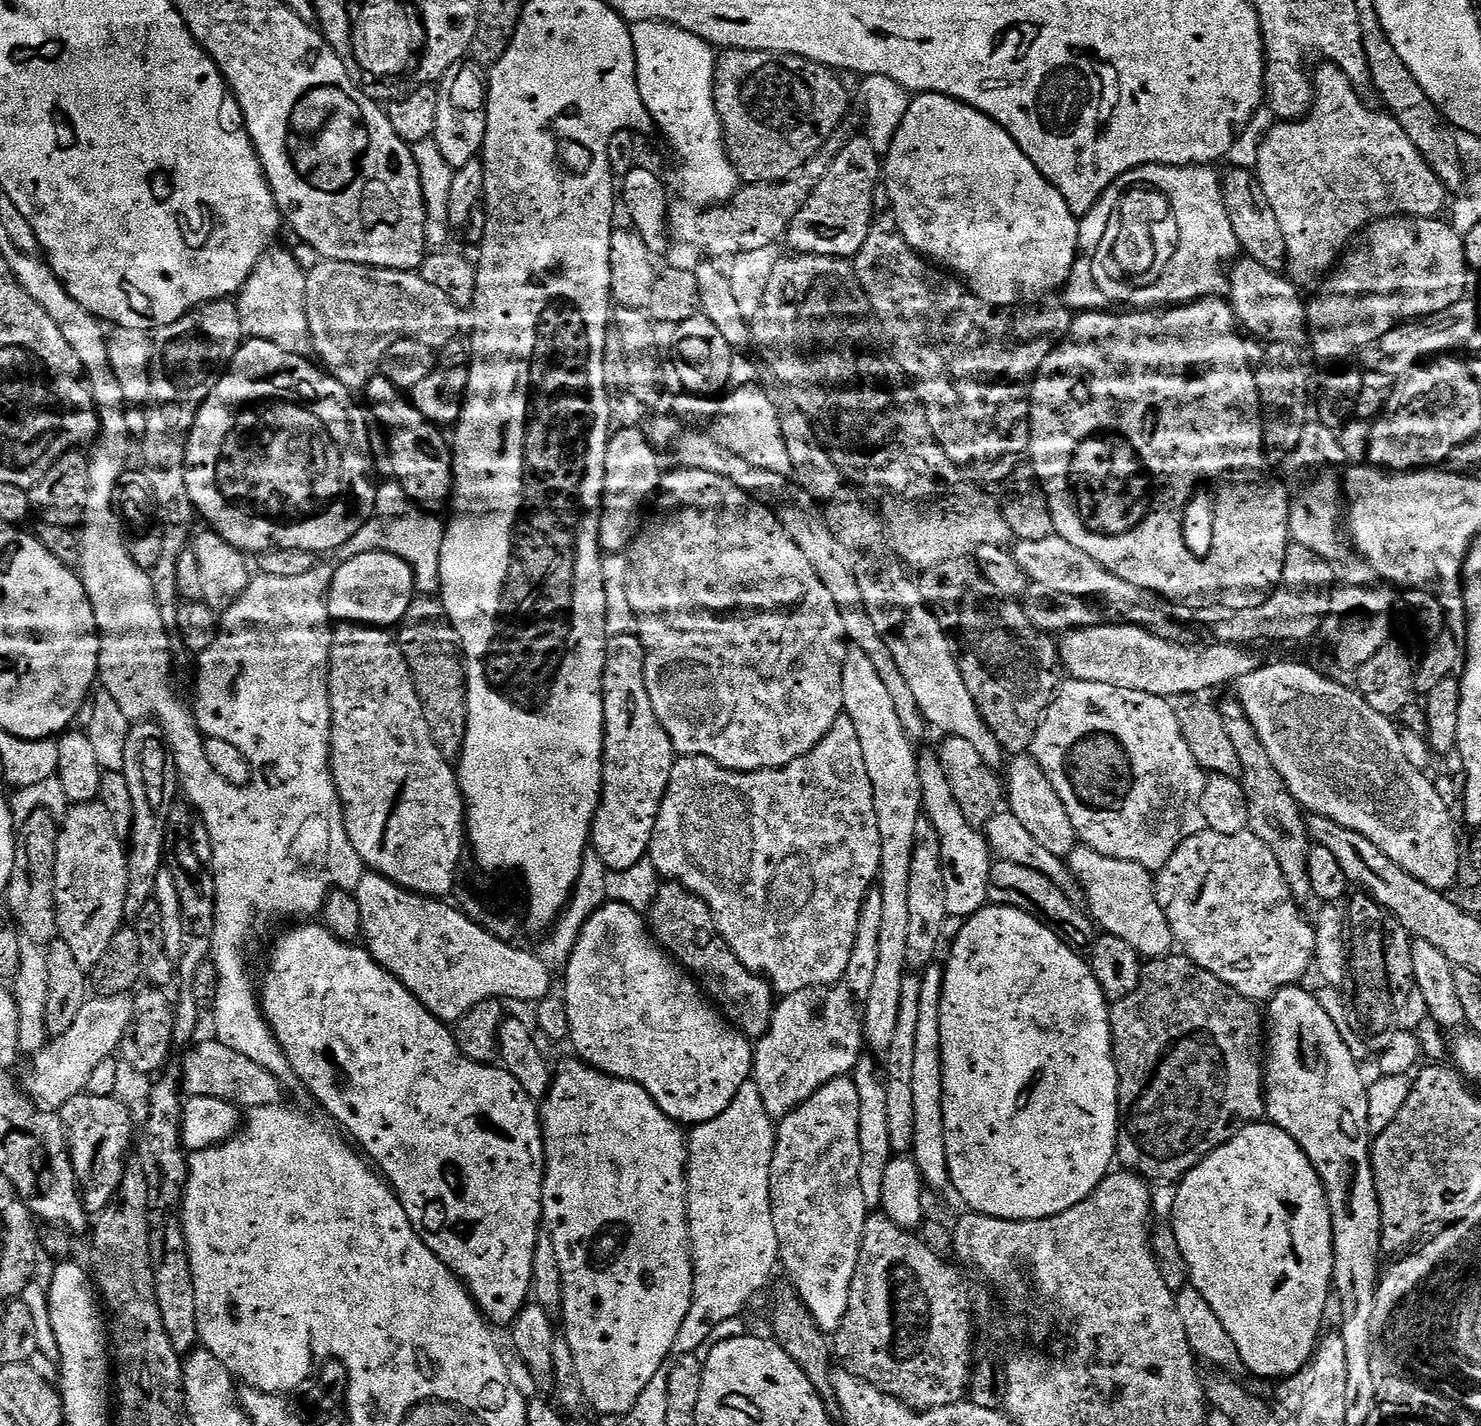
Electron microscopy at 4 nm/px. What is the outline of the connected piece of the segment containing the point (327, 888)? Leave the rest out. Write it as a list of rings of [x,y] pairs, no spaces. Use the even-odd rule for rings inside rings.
[[[96,484],[96,496],[92,496],[92,512],[84,512],[84,523],[88,525],[88,536],[78,536],[78,546],[80,546],[80,568],[78,567],[78,575],[86,594],[90,598],[90,606],[94,610],[94,618],[96,619],[96,631],[100,634],[100,670],[98,673],[99,683],[102,685],[103,691],[110,694],[110,698],[114,698],[114,702],[118,702],[118,710],[122,710],[122,714],[126,714],[129,722],[154,722],[156,727],[162,733],[162,739],[170,749],[170,760],[174,765],[175,773],[178,777],[179,787],[188,795],[188,800],[194,807],[200,811],[200,816],[204,819],[204,828],[208,831],[208,840],[212,843],[212,864],[210,860],[210,871],[212,874],[212,881],[214,882],[214,890],[216,891],[216,921],[214,922],[214,934],[212,935],[212,954],[210,957],[211,967],[216,967],[216,1001],[212,1004],[212,1024],[216,1027],[214,1032],[215,1039],[220,1040],[230,1050],[234,1050],[238,1054],[242,1054],[246,1058],[250,1058],[250,1062],[258,1062],[258,1066],[262,1066],[267,1072],[274,1072],[277,1074],[284,1074],[289,1071],[288,1060],[284,1057],[284,1051],[280,1049],[280,1043],[276,1041],[276,1037],[272,1035],[272,1027],[268,1024],[267,1018],[264,1017],[264,1009],[260,1007],[260,998],[258,995],[257,985],[252,985],[252,976],[248,973],[248,960],[244,957],[244,947],[252,940],[252,935],[256,932],[256,927],[259,924],[264,924],[268,920],[268,916],[304,916],[300,918],[312,918],[312,916],[321,911],[324,906],[324,900],[329,892],[334,889],[334,881],[340,880],[340,872],[344,872],[344,868],[352,868],[352,852],[354,846],[350,842],[350,838],[346,834],[346,826],[344,825],[344,805],[340,803],[340,795],[336,789],[335,782],[332,781],[332,776],[324,776],[324,780],[312,780],[312,784],[308,784],[307,778],[304,780],[305,788],[296,788],[296,792],[288,792],[288,796],[284,796],[284,788],[280,788],[280,792],[276,792],[276,787],[268,788],[267,786],[254,786],[251,782],[237,786],[234,784],[227,784],[223,778],[216,773],[214,768],[210,766],[210,762],[204,753],[204,746],[202,743],[202,733],[196,727],[195,715],[190,714],[190,710],[184,706],[180,701],[180,696],[176,693],[176,688],[172,685],[172,668],[174,669],[173,649],[168,648],[168,636],[170,636],[169,629],[165,628],[162,618],[159,616],[159,607],[156,604],[154,590],[151,586],[151,578],[149,573],[138,566],[138,562],[134,562],[134,558],[130,558],[128,553],[128,541],[126,536],[116,536],[116,528],[112,528],[112,524],[108,524],[108,516],[104,516],[104,512],[96,512],[96,504],[104,504],[104,500],[100,500],[100,484]]]

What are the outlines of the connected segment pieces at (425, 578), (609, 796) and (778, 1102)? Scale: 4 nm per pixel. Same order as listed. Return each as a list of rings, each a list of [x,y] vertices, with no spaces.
[[[389,482],[381,483],[376,489],[376,501],[372,516],[350,538],[350,542],[337,548],[334,556],[337,561],[343,562],[350,558],[358,558],[358,554],[371,552],[385,552],[394,554],[410,566],[414,574],[417,593],[421,596],[436,596],[440,591],[440,563],[442,562],[442,542],[446,524],[439,520],[436,514],[425,510],[412,501],[400,484]]]
[[[639,635],[609,636],[604,663],[604,759],[600,805],[592,819],[590,844],[611,871],[629,870],[648,856],[655,819],[674,763],[672,740],[658,722],[646,694],[646,654]]]
[[[785,995],[772,1009],[772,1021],[766,1035],[754,1044],[751,1079],[756,1081],[758,1094],[762,1094],[762,1106],[769,1116],[789,1116],[806,1098],[810,1098],[822,1086],[834,1078],[855,1073],[856,1064],[862,1058],[862,1016],[859,1011],[853,1016],[826,1018],[822,1014],[822,1036],[810,1034],[806,1050],[798,1048],[798,1020],[792,1016],[792,1000]]]

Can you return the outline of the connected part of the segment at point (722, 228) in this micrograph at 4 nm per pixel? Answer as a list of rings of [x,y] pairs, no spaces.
[[[843,134],[831,136],[824,143],[824,150],[821,155],[806,162],[806,166],[801,168],[796,175],[791,176],[789,180],[781,180],[778,184],[744,184],[737,191],[736,195],[726,204],[717,204],[710,208],[701,208],[699,204],[682,200],[673,199],[668,206],[668,235],[677,244],[694,246],[705,257],[720,258],[716,256],[728,256],[735,258],[746,254],[748,251],[762,250],[763,247],[773,247],[779,245],[787,237],[788,228],[792,225],[792,220],[802,210],[802,206],[812,196],[812,192],[822,182],[822,178],[828,172],[828,165],[839,152],[843,152],[848,145],[849,137]]]

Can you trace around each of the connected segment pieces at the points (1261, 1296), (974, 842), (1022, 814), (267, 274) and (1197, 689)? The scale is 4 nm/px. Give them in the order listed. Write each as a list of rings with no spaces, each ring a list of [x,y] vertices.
[[[1253,1122],[1245,1124],[1235,1134],[1229,1135],[1222,1146],[1208,1153],[1204,1159],[1198,1161],[1189,1172],[1175,1185],[1176,1201],[1172,1204],[1172,1216],[1176,1221],[1172,1224],[1172,1232],[1176,1235],[1176,1248],[1188,1267],[1191,1287],[1199,1292],[1206,1300],[1210,1310],[1217,1315],[1226,1334],[1230,1336],[1238,1354],[1241,1365],[1249,1368],[1258,1375],[1278,1376],[1277,1378],[1292,1378],[1299,1368],[1307,1365],[1317,1346],[1321,1335],[1321,1318],[1323,1308],[1327,1306],[1330,1289],[1334,1284],[1334,1265],[1332,1263],[1332,1228],[1331,1217],[1328,1214],[1328,1197],[1324,1186],[1320,1183],[1320,1176],[1312,1169],[1308,1161],[1308,1154],[1304,1152],[1295,1138],[1277,1128],[1271,1122]]]
[[[921,755],[917,759],[921,786],[921,807],[939,836],[942,854],[943,891],[945,910],[949,917],[968,919],[987,905],[989,870],[992,853],[988,841],[963,815],[958,802],[950,790],[950,784],[937,755]]]
[[[1025,754],[1011,757],[1006,764],[1007,772],[1006,804],[1014,818],[1030,830],[1031,837],[1038,842],[1038,846],[1042,846],[1042,850],[1067,858],[1078,847],[1078,837],[1070,822],[1070,814],[1066,814],[1066,806],[1062,806],[1062,798],[1058,798],[1054,786],[1050,786],[1044,771],[1031,755]]]
[[[273,246],[265,252],[258,266],[240,287],[234,303],[242,322],[245,337],[274,342],[287,352],[304,354],[309,351],[308,319],[306,318],[306,272],[295,255]]]
[[[1101,622],[1092,628],[1079,628],[1076,632],[1067,633],[1059,641],[1058,647],[1063,671],[1073,680],[1106,682],[1110,686],[1122,686],[1126,690],[1138,690],[1142,694],[1154,694],[1165,698],[1204,694],[1207,688],[1216,688],[1219,684],[1230,686],[1258,667],[1258,660],[1248,653],[1250,651],[1235,644],[1212,642],[1209,648],[1200,648],[1195,652],[1185,643],[1170,643],[1153,635],[1147,629],[1127,622],[1121,624]]]

